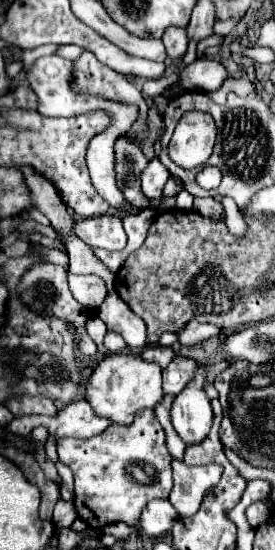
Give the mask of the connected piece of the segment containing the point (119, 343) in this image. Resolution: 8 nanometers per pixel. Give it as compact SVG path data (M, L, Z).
M111 330L107 332L107 336L105 336L105 342L103 342L103 344L105 344L109 350L115 350L115 352L117 352L117 350L123 350L123 348L127 346L127 344L125 344L125 340L123 340L121 336L117 336L115 332L111 332Z

